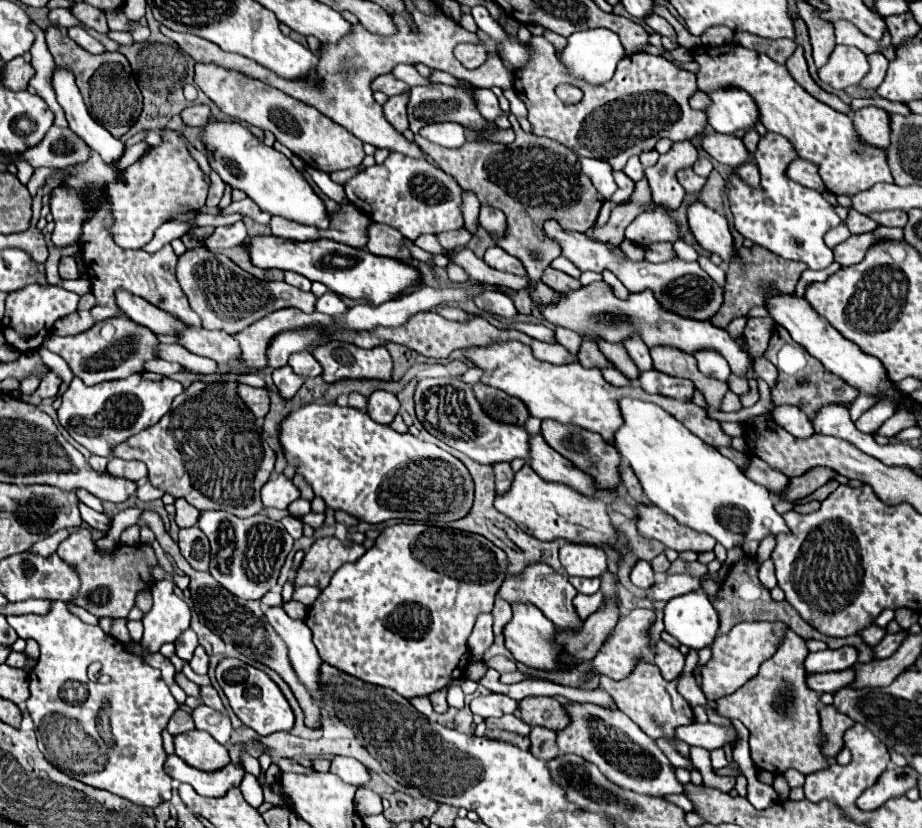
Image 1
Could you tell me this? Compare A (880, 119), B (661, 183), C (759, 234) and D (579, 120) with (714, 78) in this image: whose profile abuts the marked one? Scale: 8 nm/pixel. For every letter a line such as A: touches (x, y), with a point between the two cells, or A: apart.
A: touches (860, 138)
B: apart
C: touches (787, 140)
D: touches (696, 82)

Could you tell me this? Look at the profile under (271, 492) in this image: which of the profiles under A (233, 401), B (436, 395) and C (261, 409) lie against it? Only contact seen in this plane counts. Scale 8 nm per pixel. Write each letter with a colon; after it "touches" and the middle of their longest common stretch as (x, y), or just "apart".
A: touches (261, 489)
B: apart
C: apart

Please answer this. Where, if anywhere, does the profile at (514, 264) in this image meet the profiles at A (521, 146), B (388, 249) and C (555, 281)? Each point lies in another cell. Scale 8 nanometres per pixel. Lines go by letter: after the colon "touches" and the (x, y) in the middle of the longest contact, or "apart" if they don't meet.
A: touches (513, 256)
B: apart
C: apart

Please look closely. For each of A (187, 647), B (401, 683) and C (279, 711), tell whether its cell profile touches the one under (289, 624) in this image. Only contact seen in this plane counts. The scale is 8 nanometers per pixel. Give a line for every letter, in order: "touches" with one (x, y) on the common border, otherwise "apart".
A: apart
B: touches (313, 641)
C: apart

